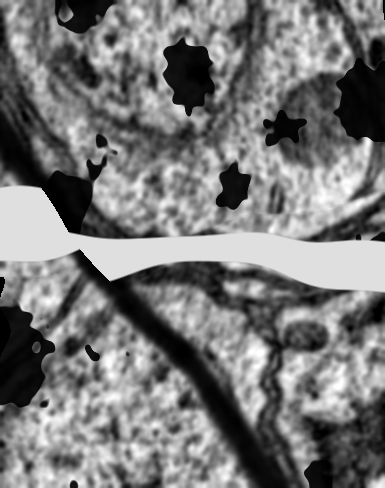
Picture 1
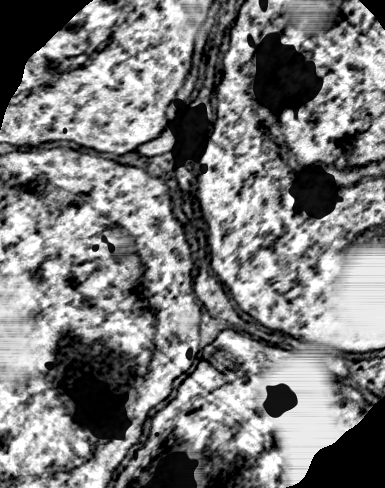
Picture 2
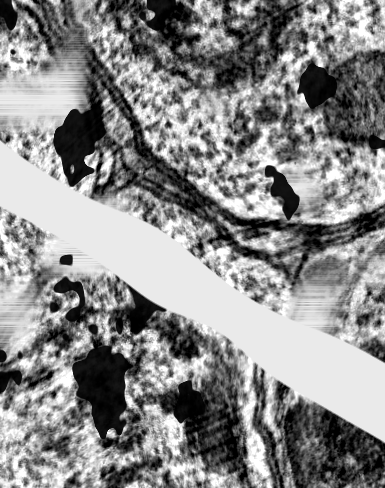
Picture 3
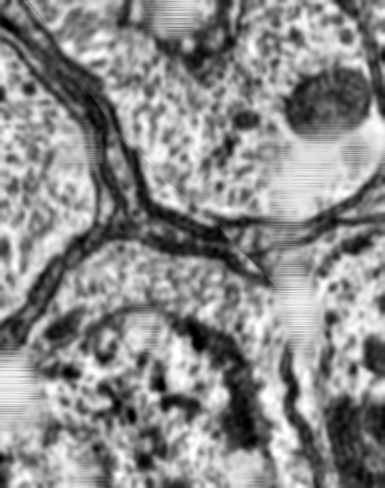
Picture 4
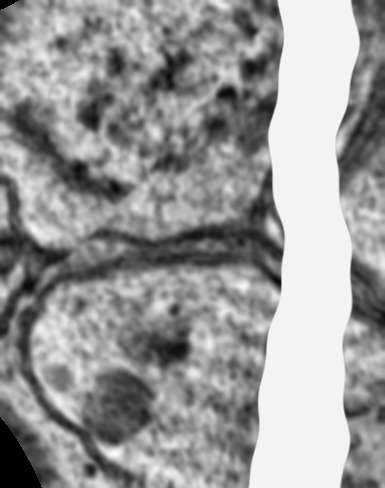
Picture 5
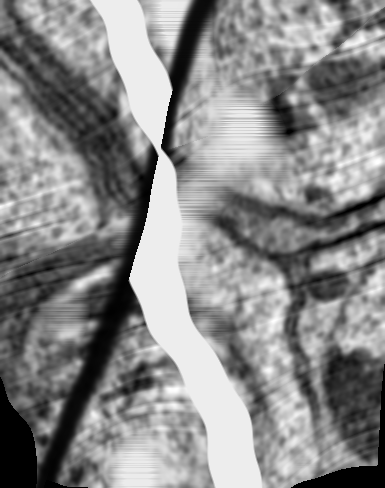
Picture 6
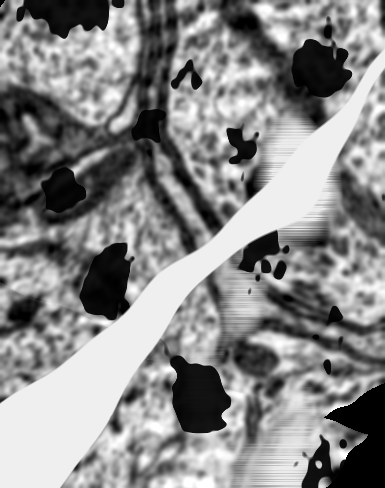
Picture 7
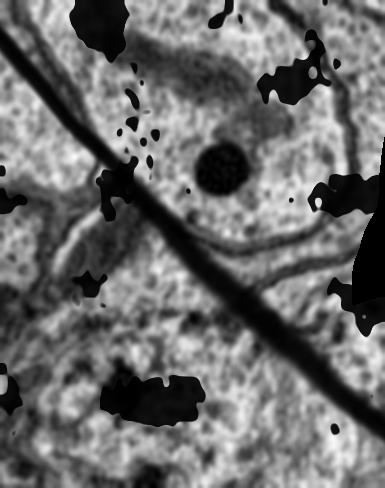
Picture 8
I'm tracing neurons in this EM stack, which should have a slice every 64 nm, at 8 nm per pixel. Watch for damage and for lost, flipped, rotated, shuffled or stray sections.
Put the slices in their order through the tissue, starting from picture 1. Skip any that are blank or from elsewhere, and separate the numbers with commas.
1, 2, 3, 4, 5, 6, 7, 8

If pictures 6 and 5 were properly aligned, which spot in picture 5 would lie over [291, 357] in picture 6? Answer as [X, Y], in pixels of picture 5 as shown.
[1, 172]

